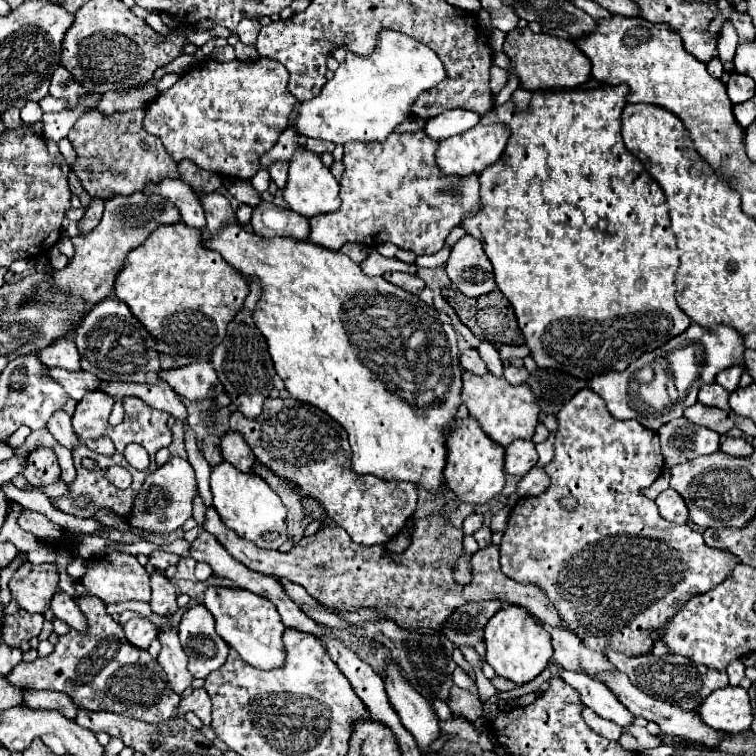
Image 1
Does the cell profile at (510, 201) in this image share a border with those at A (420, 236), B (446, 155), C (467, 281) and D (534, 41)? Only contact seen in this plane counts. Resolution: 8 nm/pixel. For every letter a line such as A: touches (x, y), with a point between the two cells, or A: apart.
A: touches (479, 203)
B: touches (505, 143)
C: touches (486, 255)
D: touches (557, 88)

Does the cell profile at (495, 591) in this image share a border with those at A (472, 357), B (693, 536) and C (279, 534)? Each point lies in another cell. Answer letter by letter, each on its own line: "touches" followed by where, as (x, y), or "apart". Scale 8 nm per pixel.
A: apart
B: touches (531, 584)
C: touches (238, 534)

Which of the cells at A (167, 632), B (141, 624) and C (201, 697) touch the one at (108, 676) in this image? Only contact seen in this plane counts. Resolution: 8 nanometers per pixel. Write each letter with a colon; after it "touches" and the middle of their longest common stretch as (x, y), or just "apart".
A: touches (165, 677)
B: touches (129, 641)
C: touches (177, 707)

